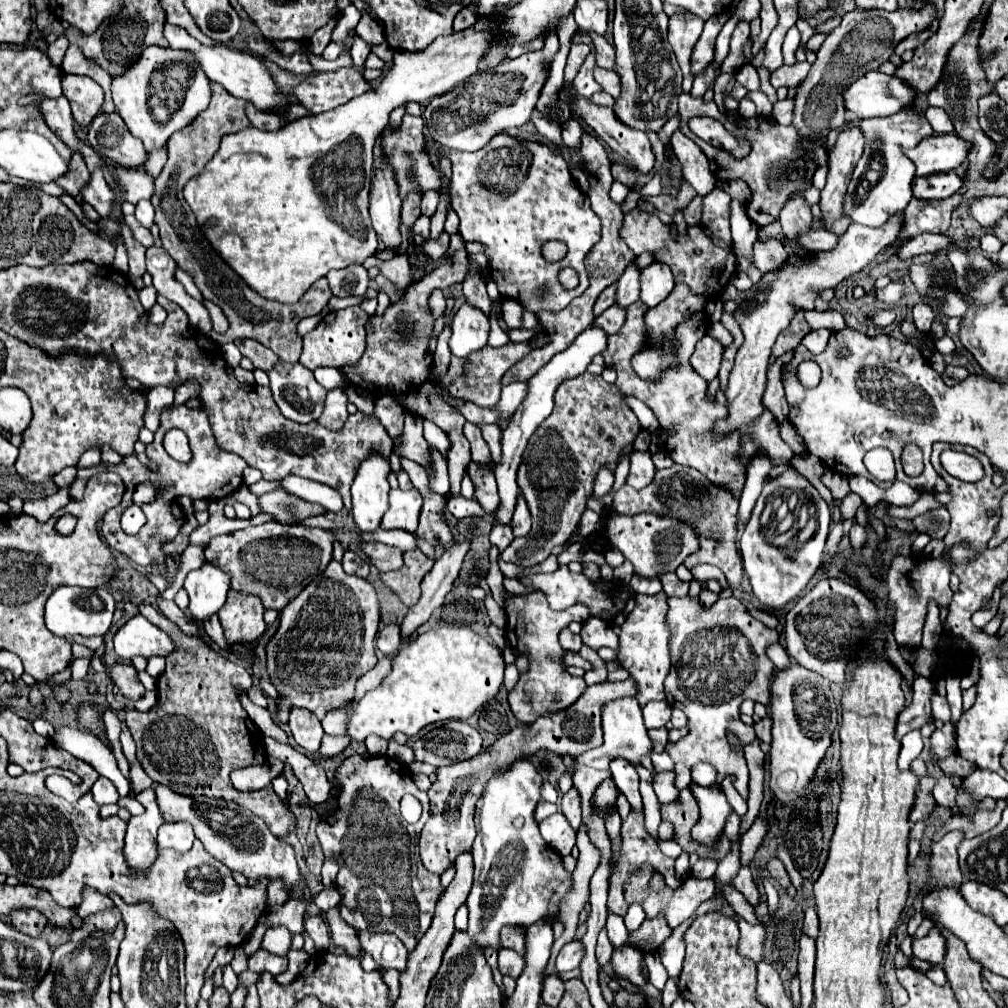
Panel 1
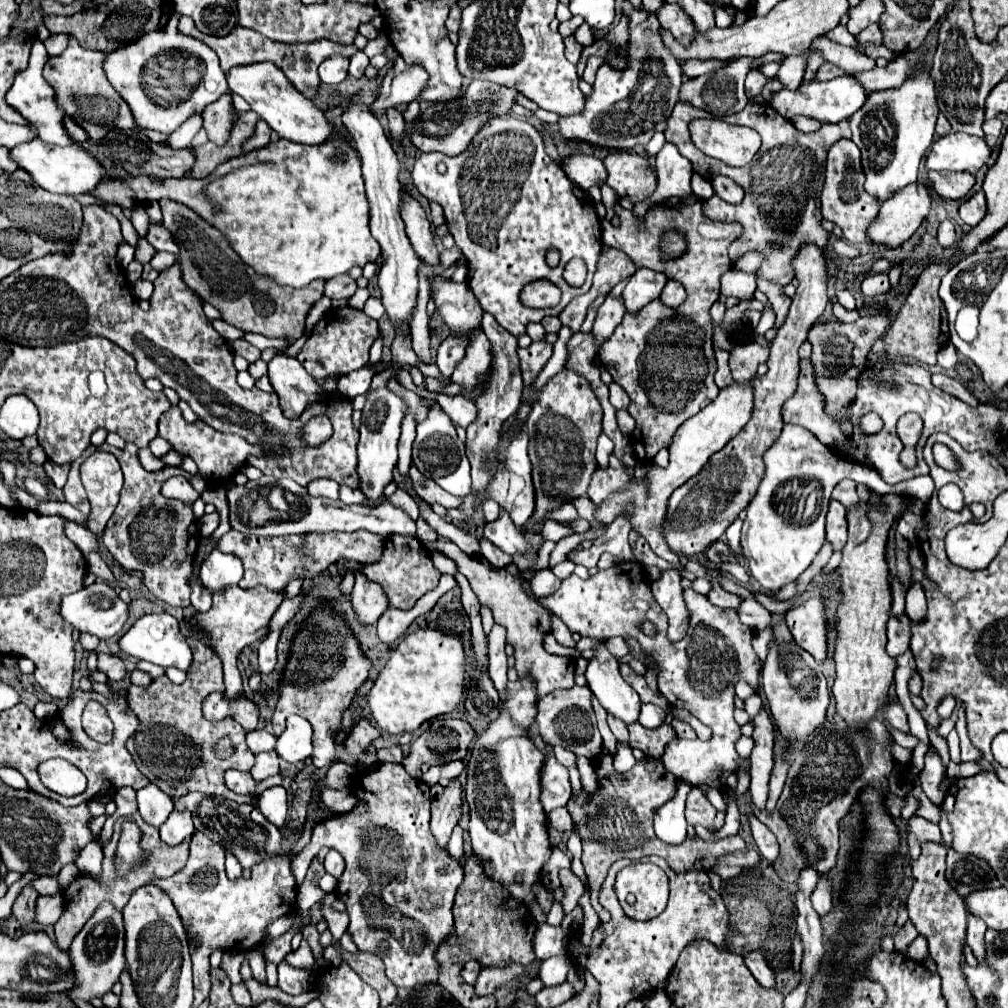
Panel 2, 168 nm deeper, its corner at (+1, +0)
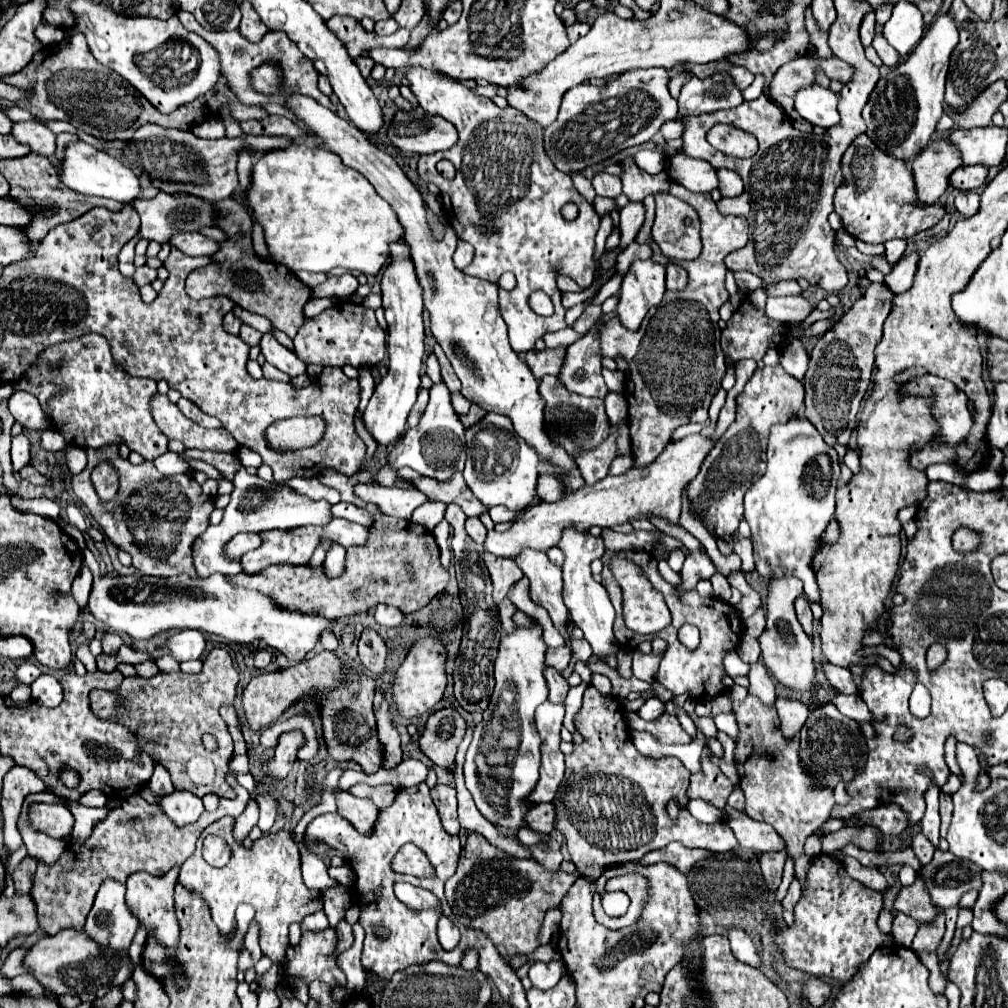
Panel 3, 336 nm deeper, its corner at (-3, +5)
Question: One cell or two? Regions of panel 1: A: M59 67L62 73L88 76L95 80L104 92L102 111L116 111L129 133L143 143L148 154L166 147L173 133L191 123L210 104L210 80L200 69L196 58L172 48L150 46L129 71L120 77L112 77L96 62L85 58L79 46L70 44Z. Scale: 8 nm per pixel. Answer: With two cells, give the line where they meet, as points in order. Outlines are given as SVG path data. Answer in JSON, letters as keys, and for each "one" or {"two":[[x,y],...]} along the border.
{"A":{"two":[[112,77],[110,84],[111,101],[115,110]]}}

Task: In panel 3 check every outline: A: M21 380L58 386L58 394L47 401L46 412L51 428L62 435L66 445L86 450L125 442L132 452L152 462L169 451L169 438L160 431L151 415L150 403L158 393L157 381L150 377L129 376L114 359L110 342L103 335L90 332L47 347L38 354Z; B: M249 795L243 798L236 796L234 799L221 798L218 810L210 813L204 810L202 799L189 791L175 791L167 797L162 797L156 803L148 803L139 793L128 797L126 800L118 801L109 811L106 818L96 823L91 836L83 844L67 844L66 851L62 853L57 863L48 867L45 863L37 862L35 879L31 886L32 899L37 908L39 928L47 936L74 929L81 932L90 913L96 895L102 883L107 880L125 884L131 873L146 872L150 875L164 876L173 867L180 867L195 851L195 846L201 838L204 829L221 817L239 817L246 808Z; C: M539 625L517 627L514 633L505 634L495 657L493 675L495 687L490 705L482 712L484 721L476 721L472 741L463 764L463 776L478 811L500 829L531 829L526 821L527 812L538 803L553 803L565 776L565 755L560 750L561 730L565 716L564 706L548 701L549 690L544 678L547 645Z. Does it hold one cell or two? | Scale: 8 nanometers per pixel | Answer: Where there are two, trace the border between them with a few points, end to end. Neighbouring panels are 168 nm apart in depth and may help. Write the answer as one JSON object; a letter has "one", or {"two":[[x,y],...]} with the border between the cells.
{"A":"one","B":{"two":[[158,801],[162,811],[177,826],[190,824],[205,810]]},"C":{"two":[[547,700],[534,712],[535,727],[540,738],[538,779],[528,796],[534,804]]}}

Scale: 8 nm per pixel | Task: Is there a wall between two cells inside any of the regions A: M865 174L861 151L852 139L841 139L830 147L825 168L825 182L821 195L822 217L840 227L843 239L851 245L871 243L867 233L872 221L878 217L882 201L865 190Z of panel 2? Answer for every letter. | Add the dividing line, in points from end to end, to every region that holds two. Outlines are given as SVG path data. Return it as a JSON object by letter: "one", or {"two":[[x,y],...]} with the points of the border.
{"A":"one"}

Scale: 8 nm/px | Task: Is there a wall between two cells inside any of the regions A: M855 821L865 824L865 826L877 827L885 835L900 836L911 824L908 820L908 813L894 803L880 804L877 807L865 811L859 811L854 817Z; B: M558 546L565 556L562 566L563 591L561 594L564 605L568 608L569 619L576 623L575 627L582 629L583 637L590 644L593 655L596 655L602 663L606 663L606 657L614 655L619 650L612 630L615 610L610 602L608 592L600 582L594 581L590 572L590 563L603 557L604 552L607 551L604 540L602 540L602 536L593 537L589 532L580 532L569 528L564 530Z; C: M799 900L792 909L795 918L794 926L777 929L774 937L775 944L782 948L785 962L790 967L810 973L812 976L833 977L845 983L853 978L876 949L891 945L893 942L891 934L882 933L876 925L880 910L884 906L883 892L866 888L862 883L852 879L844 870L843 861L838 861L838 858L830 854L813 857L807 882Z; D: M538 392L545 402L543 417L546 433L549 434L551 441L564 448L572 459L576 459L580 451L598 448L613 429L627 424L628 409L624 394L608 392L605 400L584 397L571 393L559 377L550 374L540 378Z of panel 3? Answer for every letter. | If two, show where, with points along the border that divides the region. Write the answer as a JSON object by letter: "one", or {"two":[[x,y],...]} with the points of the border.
{"A":"one","B":"one","C":"one","D":{"two":[[605,400],[604,411],[612,429]]}}

